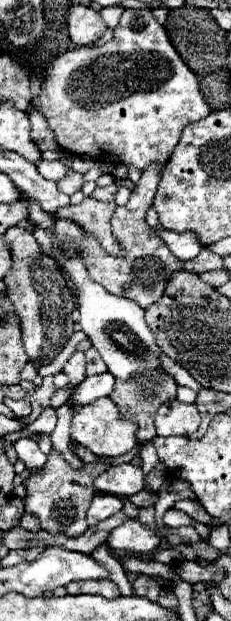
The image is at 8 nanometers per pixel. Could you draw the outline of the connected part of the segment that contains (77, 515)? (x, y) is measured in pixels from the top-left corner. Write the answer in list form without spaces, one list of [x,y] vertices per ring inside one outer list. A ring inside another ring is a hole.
[[[52,450],[48,456],[48,462],[44,464],[44,470],[38,474],[32,474],[26,480],[26,496],[24,496],[24,508],[26,514],[38,518],[38,524],[42,530],[50,534],[66,534],[66,536],[80,536],[86,532],[88,522],[86,522],[86,510],[96,494],[94,480],[104,472],[108,464],[84,464],[82,470],[74,470],[68,466],[68,462],[62,458],[60,452]]]

